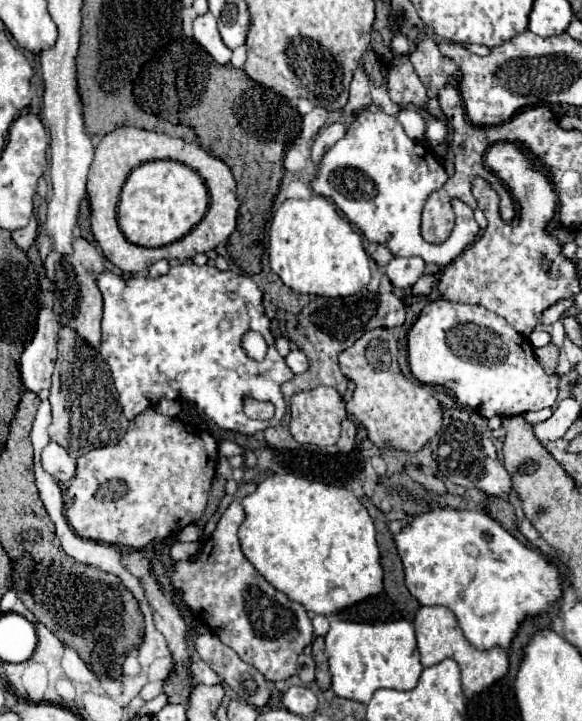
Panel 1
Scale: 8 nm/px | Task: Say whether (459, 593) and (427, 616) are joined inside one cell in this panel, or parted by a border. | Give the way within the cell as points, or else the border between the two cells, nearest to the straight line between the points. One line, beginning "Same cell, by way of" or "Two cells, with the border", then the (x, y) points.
Two cells, with the border (421, 606), (443, 605), (448, 607), (456, 616), (460, 629), (464, 632), (466, 639), (476, 649)

